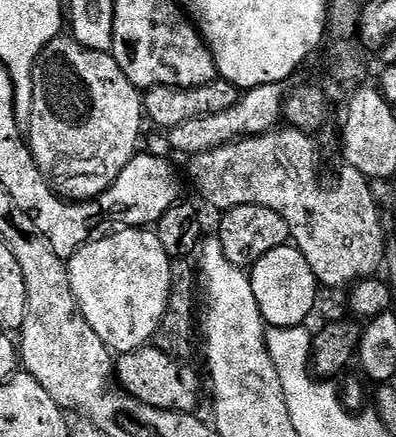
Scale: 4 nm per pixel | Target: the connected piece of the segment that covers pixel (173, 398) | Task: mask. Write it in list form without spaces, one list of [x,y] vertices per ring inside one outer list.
[[[148,344],[140,350],[134,350],[128,354],[118,355],[113,366],[113,374],[118,385],[127,394],[131,394],[137,400],[149,404],[153,408],[165,408],[182,414],[196,413],[200,408],[199,397],[204,397],[205,382],[199,379],[199,374],[193,367],[187,366],[186,361],[170,358]]]

